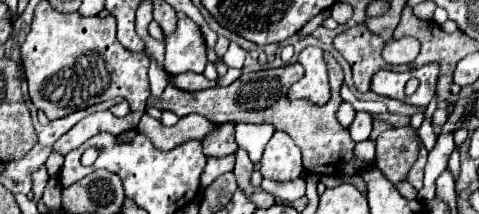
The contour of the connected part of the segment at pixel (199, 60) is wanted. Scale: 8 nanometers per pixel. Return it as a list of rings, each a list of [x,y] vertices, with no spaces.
[[[181,18],[175,32],[165,36],[165,60],[167,74],[195,72],[201,74],[207,66],[205,44],[199,26],[191,18]]]

